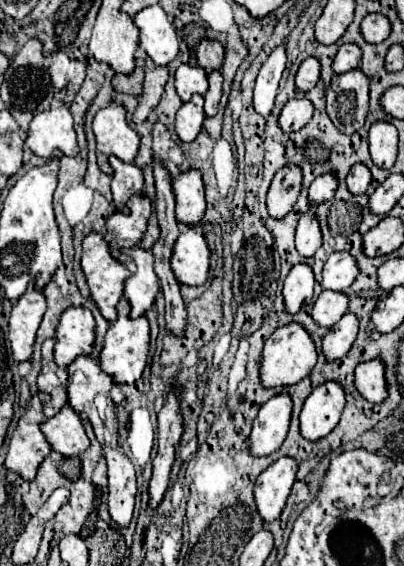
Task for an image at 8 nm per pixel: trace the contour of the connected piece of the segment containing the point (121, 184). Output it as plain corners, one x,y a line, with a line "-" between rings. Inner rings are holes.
116,156
108,158
108,162
110,162
110,166
114,168
114,176
112,176
114,206
116,206
118,210
122,210
122,206
126,206
126,202
128,202
130,196
142,194
144,176
142,176
142,172
140,172
138,166
120,162

